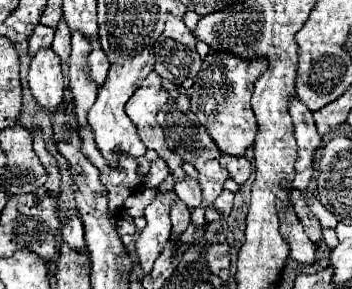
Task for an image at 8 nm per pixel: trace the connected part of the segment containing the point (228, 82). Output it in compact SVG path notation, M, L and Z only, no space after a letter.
M210 50L208 56L202 60L202 70L196 74L194 86L190 88L190 108L194 110L194 114L198 116L202 126L210 132L216 146L226 154L244 156L246 148L254 144L254 136L256 136L258 126L256 126L256 118L254 118L254 112L252 112L250 98L252 98L252 90L254 90L254 80L266 68L268 68L266 58L256 58L254 62L250 62L250 58L238 58L236 54L230 54L226 50Z

